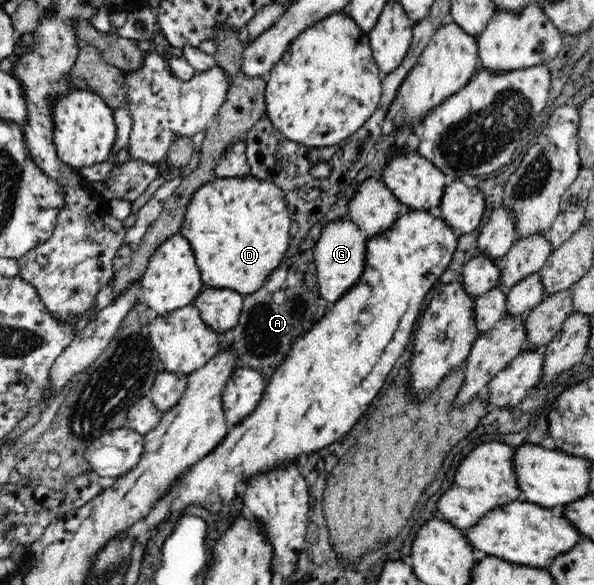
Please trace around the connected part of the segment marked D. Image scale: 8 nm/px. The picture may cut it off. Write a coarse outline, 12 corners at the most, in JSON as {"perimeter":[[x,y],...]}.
{"perimeter":[[218,178],[181,234],[202,282],[246,297],[290,245],[284,193]]}

